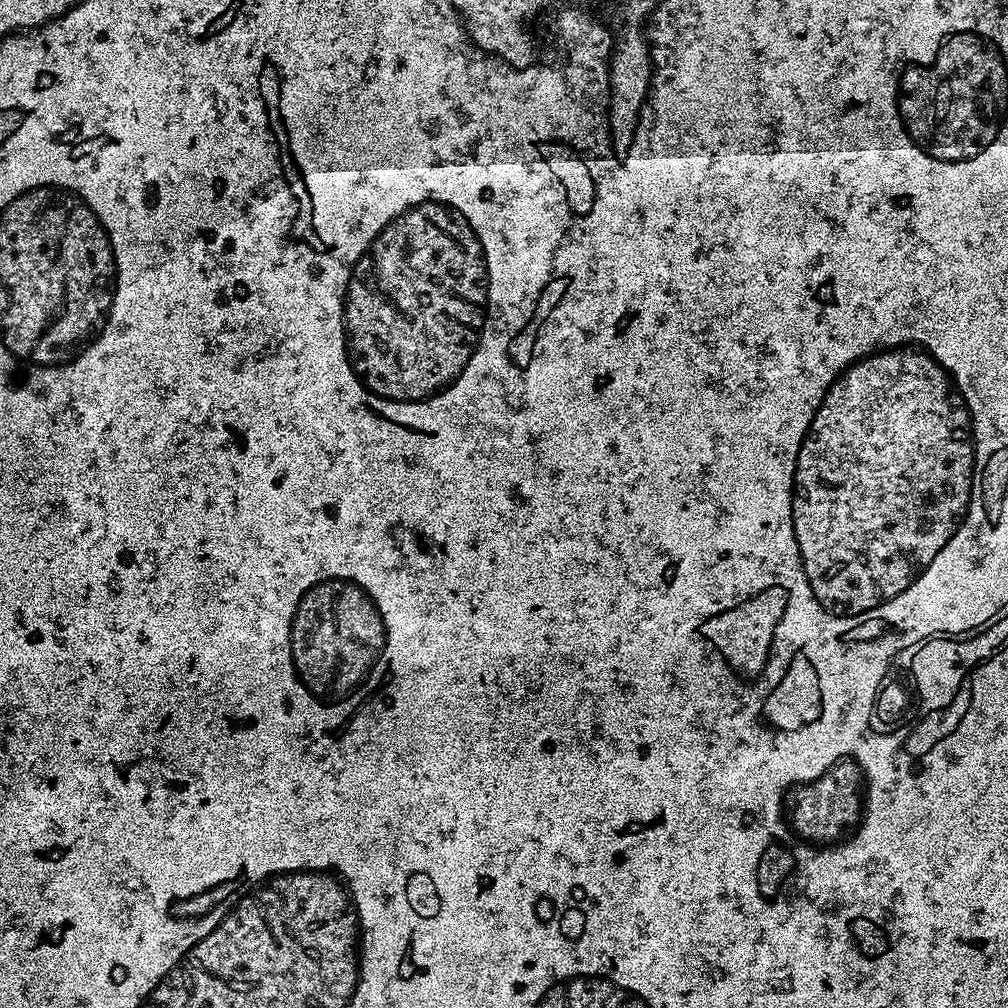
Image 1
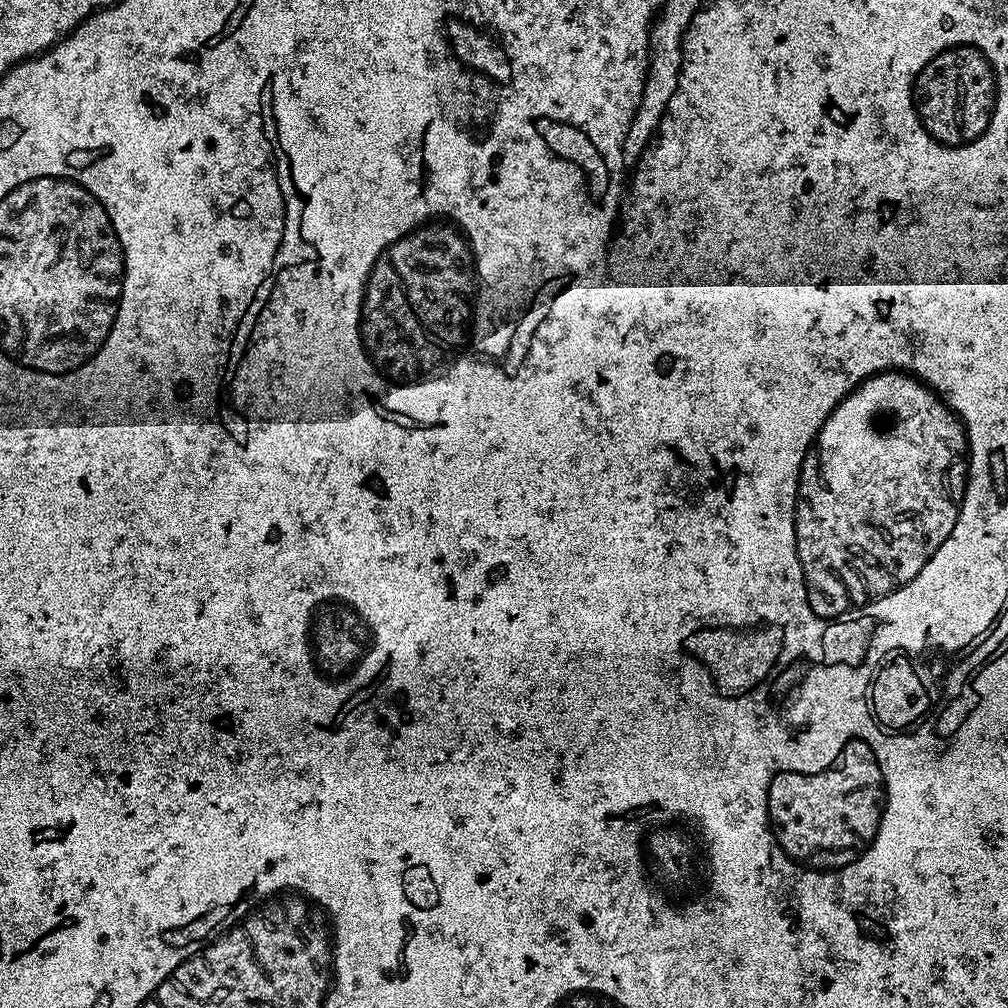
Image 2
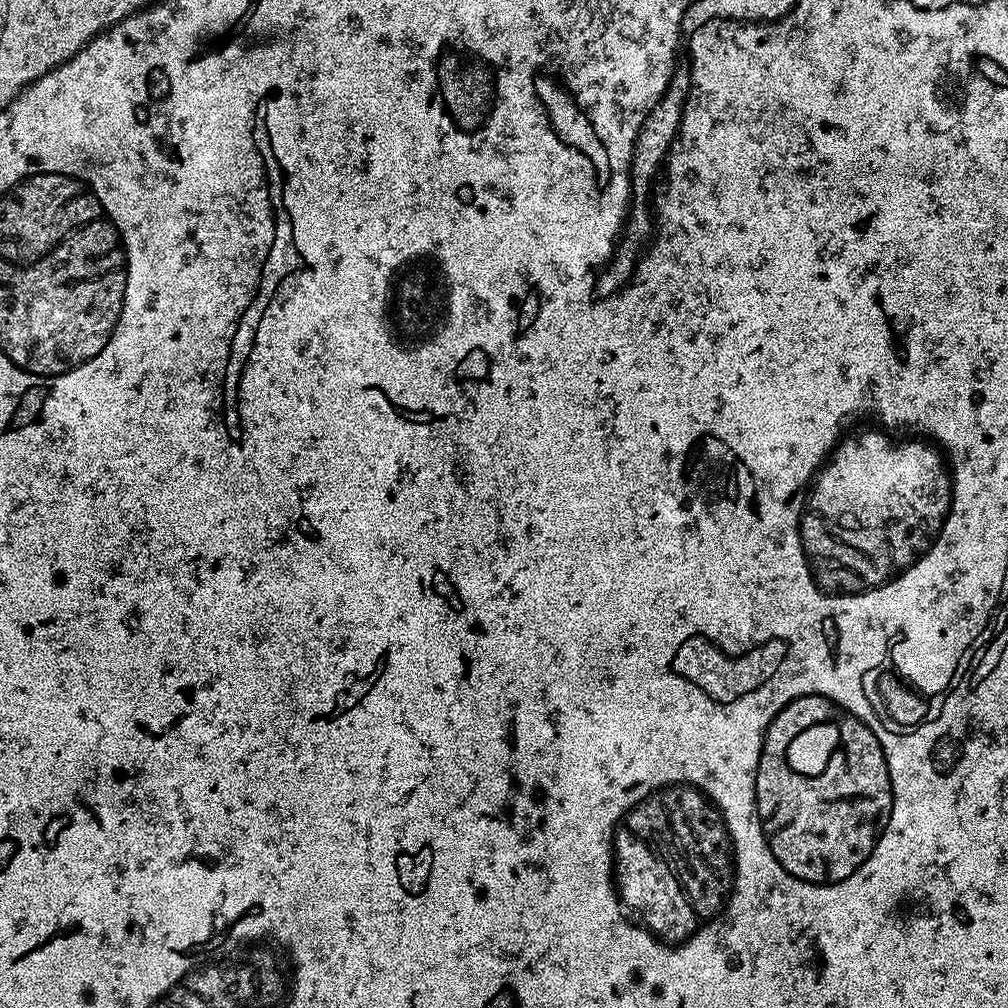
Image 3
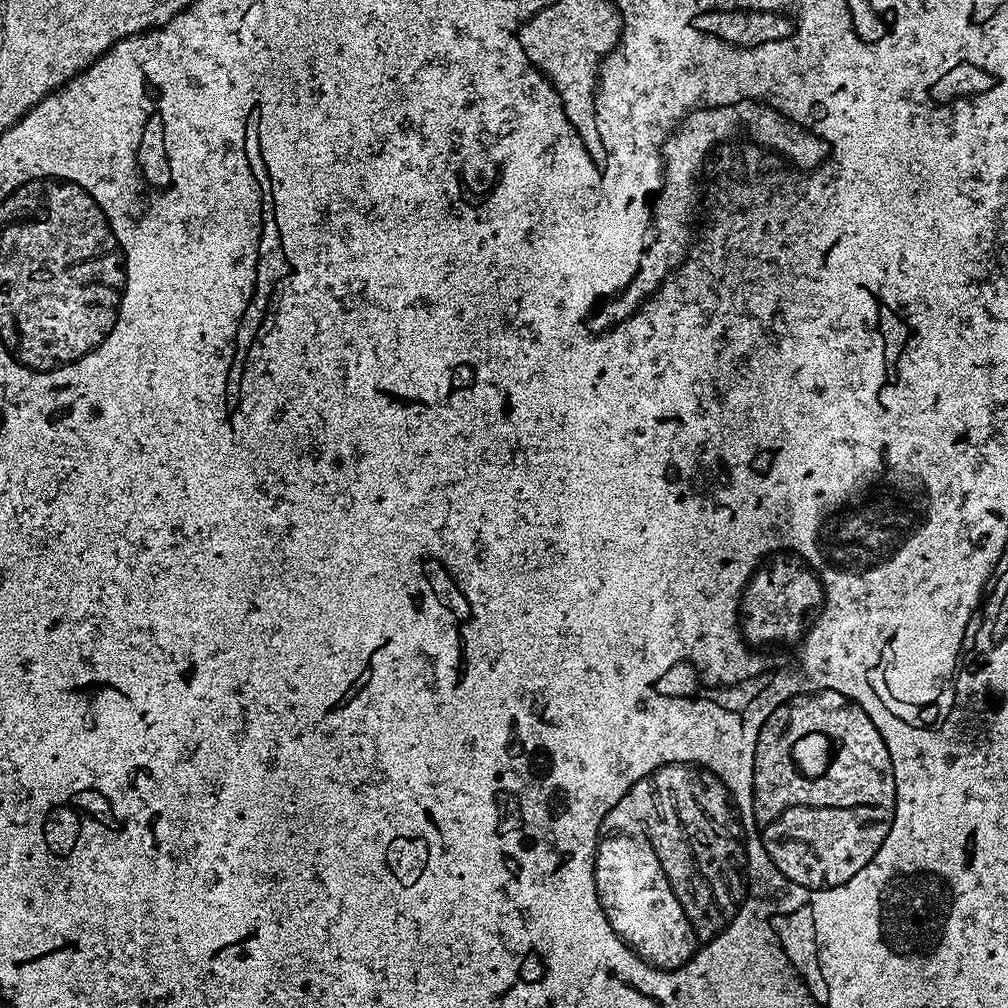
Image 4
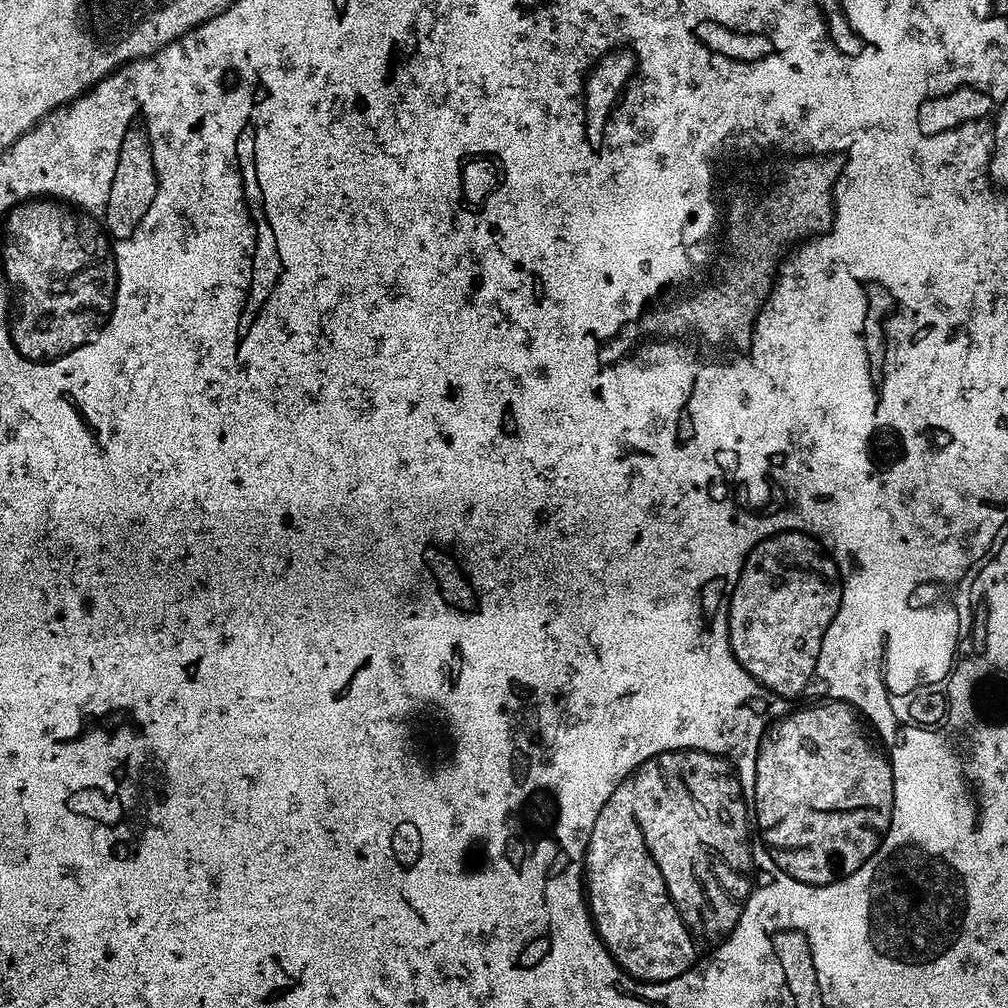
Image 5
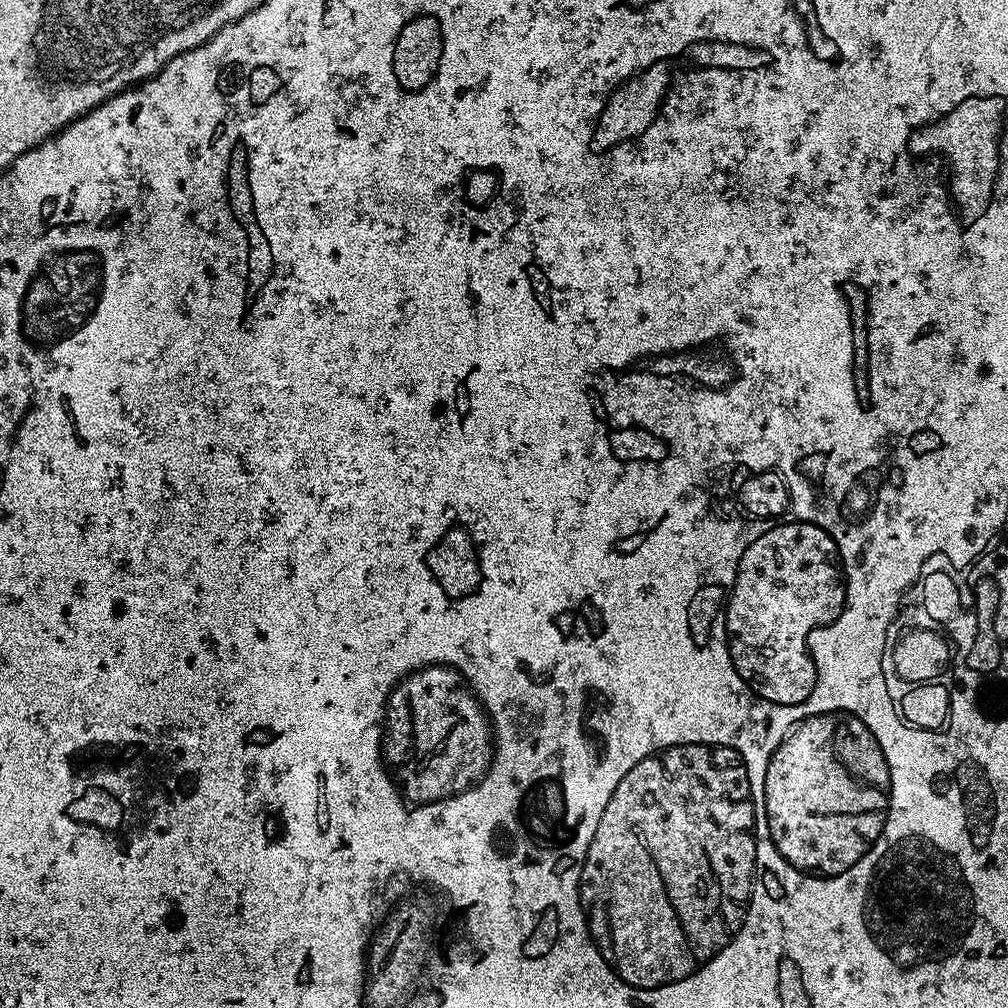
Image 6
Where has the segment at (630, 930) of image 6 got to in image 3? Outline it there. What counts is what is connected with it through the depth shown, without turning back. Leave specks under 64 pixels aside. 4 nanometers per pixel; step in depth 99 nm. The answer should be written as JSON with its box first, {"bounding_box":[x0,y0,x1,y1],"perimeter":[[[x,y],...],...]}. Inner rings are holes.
{"bounding_box":[613,828,699,944],"perimeter":[[[622,828],[613,835],[614,876],[621,901],[639,912],[654,936],[668,944],[683,943],[699,927],[697,909],[685,898],[680,881],[659,853],[642,836],[629,832]]]}

